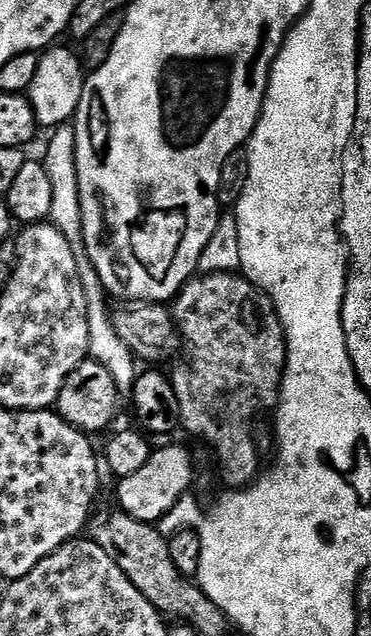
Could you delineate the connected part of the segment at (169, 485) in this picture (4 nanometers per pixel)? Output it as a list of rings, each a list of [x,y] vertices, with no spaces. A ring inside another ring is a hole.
[[[163,446],[152,449],[149,460],[133,476],[118,479],[119,506],[118,509],[139,522],[152,524],[162,523],[163,517],[170,512],[192,489],[191,481],[195,478],[195,462],[191,454],[183,446]]]

